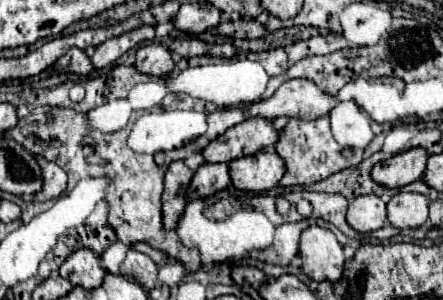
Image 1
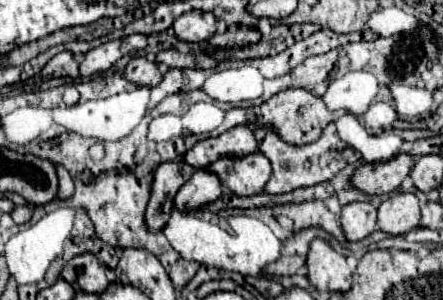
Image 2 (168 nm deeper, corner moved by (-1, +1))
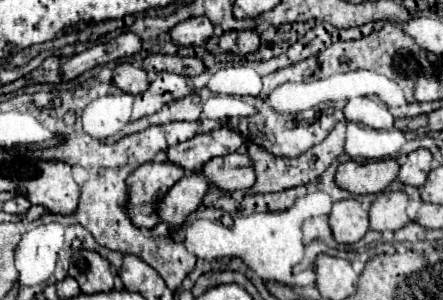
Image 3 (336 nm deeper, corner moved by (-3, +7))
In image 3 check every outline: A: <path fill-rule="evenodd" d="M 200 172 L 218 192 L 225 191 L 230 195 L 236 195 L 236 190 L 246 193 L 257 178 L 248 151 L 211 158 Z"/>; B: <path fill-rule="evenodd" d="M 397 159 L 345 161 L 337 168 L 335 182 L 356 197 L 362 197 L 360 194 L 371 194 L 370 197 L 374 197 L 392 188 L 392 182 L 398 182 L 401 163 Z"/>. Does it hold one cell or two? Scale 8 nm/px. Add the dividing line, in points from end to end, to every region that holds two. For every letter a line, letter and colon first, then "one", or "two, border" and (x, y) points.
A: one
B: one

